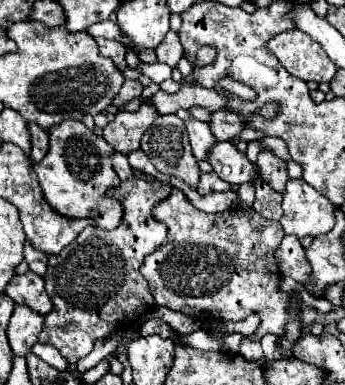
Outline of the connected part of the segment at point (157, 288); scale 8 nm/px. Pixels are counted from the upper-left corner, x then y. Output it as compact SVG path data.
M172 188L170 196L152 210L152 216L158 222L168 226L168 240L144 260L144 264L140 266L140 272L148 280L150 292L156 298L158 306L184 312L186 316L192 316L198 320L216 318L216 320L228 320L228 322L238 322L238 320L244 320L250 312L258 312L261 316L260 328L249 336L258 342L268 333L280 336L280 332L284 332L284 312L288 304L288 294L278 290L280 272L278 272L274 252L284 236L278 222L264 220L258 214L254 218L248 218L240 210L206 214L196 210L188 202L184 192L176 188Z

